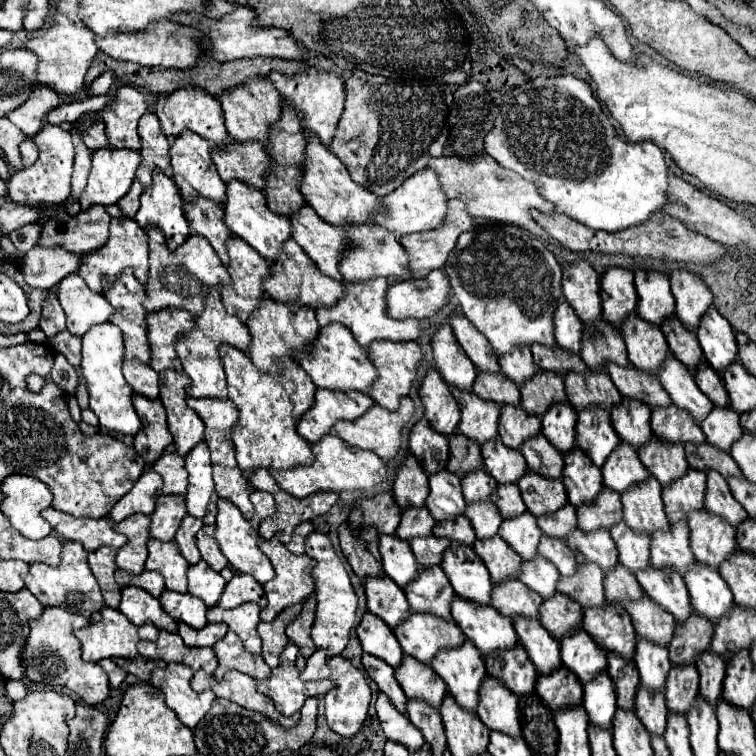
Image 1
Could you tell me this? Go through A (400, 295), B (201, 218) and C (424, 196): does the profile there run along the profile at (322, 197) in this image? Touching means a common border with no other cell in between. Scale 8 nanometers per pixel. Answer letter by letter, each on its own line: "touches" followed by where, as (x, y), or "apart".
A: apart
B: apart
C: touches (375, 211)

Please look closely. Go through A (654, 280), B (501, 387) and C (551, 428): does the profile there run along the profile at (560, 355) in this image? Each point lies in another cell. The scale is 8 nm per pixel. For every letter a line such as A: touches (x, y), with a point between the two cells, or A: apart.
A: apart
B: apart
C: apart

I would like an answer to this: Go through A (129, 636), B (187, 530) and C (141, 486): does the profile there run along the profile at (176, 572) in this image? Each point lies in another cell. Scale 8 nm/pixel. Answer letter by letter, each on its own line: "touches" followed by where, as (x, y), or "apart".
A: apart
B: touches (181, 553)
C: apart

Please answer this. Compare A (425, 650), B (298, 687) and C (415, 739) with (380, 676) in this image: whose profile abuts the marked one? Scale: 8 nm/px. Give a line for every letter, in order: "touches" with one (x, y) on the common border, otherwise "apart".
A: apart
B: apart
C: touches (392, 702)

